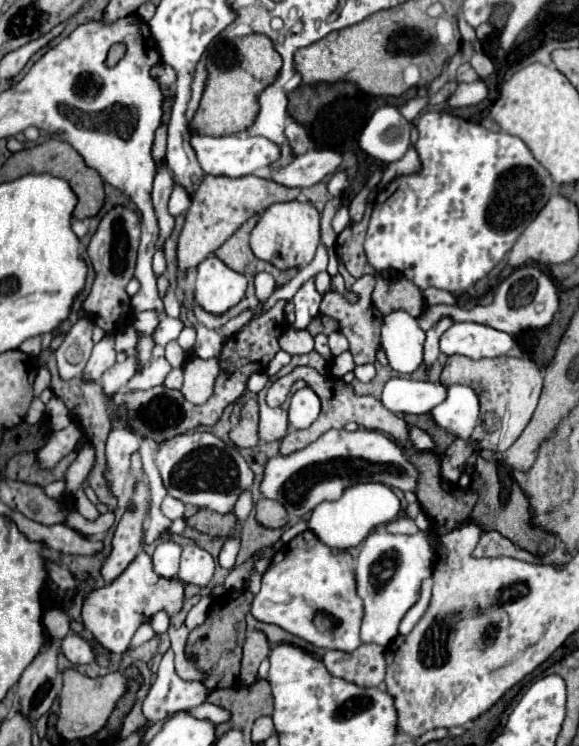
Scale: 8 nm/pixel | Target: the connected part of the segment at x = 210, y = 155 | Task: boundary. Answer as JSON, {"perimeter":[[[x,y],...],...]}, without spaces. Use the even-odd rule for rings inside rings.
{"perimeter":[[[234,134],[234,136],[218,136],[218,138],[210,138],[210,136],[192,136],[192,148],[198,156],[198,162],[202,166],[202,170],[206,174],[224,174],[224,176],[246,176],[252,174],[258,168],[266,168],[272,162],[276,162],[280,158],[280,146],[268,138],[262,136],[250,136],[250,134]]]}

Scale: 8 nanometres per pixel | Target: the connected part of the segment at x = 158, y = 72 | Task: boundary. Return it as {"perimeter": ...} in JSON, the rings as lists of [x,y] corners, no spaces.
{"perimeter":[[[160,64],[152,70],[152,76],[156,76],[160,80],[160,86],[162,88],[170,88],[174,86],[174,80],[176,80],[176,72],[172,72],[172,68],[168,68],[166,64]]]}

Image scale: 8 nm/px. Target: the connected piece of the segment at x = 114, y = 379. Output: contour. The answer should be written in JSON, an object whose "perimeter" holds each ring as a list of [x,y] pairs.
{"perimeter":[[[128,356],[122,364],[114,364],[112,368],[108,368],[108,372],[104,372],[102,376],[102,388],[106,394],[114,394],[118,390],[124,388],[124,384],[134,376],[136,372],[136,356]]]}

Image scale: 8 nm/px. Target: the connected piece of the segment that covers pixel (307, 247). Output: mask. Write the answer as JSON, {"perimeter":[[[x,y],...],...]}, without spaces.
{"perimeter":[[[310,200],[272,204],[268,210],[264,210],[254,230],[250,232],[250,246],[254,254],[262,260],[272,262],[282,270],[304,268],[306,264],[310,264],[314,260],[318,244],[320,244],[320,212]]]}

